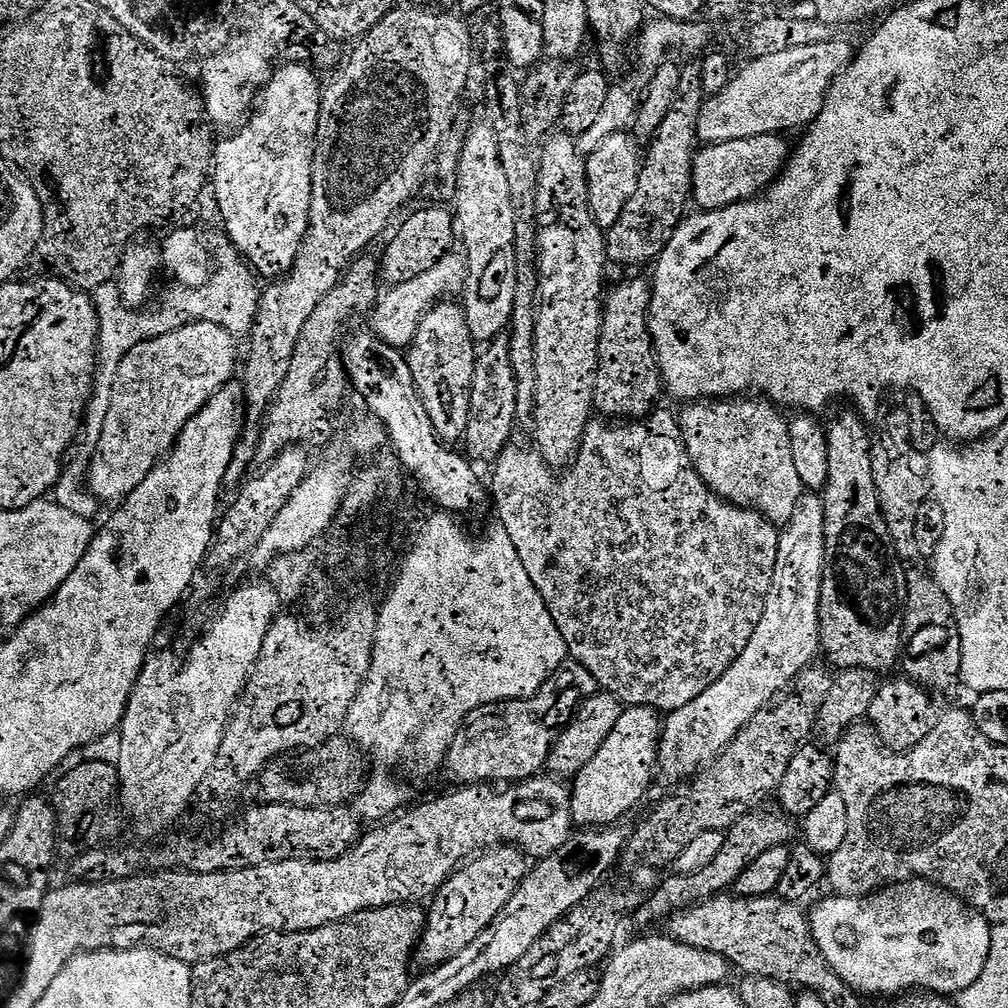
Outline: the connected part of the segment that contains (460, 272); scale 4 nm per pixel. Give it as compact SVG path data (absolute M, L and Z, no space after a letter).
M452 250L436 265L431 266L430 270L418 275L418 278L391 285L387 289L389 292L385 291L379 297L379 303L370 316L370 320L376 323L376 336L394 348L407 349L431 309L449 298L456 298L458 294L460 296L465 291L467 278L468 261L459 251Z

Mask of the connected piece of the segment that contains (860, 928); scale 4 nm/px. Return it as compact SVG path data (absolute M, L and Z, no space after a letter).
M899 880L897 884L890 884L878 892L871 892L869 896L838 896L828 894L828 897L817 906L811 909L810 919L812 922L812 933L822 950L824 957L832 969L839 974L846 983L858 993L865 997L880 996L884 998L895 998L907 991L923 990L926 992L938 992L942 996L955 997L956 993L966 990L966 986L974 986L978 982L978 974L982 974L982 969L986 966L986 958L990 958L990 942L992 941L993 925L983 914L952 892L947 892L939 884L932 883L931 880Z

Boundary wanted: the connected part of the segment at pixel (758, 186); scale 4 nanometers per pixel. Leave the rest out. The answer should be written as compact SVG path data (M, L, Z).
M777 134L721 144L704 144L692 163L691 199L695 207L702 212L713 212L763 194L788 165L790 144L788 148L784 140L787 139Z

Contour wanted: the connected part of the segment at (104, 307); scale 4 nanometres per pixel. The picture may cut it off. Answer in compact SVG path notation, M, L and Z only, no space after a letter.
M224 258L219 261L213 275L201 288L172 288L163 293L157 307L139 308L130 306L120 293L119 283L109 282L94 289L96 317L100 323L100 342L98 345L98 363L92 386L92 397L88 399L86 413L86 432L92 438L99 437L104 428L106 416L110 414L112 393L116 390L118 366L122 366L122 358L128 356L134 346L147 340L158 338L162 334L170 334L187 324L195 324L198 320L214 322L228 329L237 338L247 337L256 325L256 316L260 310L261 285L256 272L243 259Z

